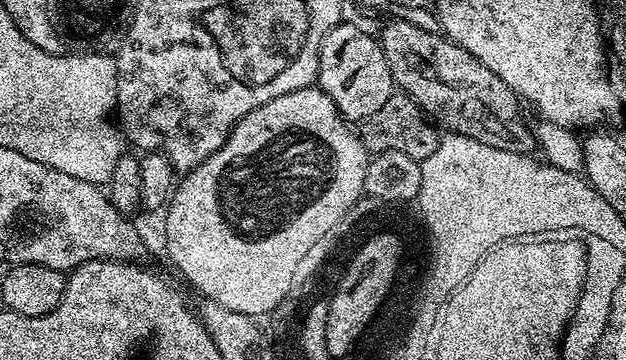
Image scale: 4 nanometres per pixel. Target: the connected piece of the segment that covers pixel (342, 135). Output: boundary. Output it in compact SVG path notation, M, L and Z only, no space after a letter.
M319 87L294 90L246 114L246 118L242 118L234 125L224 145L214 154L210 154L206 162L192 169L177 183L166 208L168 217L164 220L164 236L168 239L168 256L176 263L177 270L201 292L199 295L203 299L218 302L218 306L226 306L226 310L238 310L238 314L261 318L260 316L267 317L272 314L275 308L288 297L298 262L305 257L310 246L319 245L325 239L326 230L330 230L332 226L339 223L340 219L351 210L354 198L360 198L363 194L363 179L366 178L370 153L360 141L359 135L353 129L351 132L347 127L351 128L334 106L334 102L325 92L321 92Z

